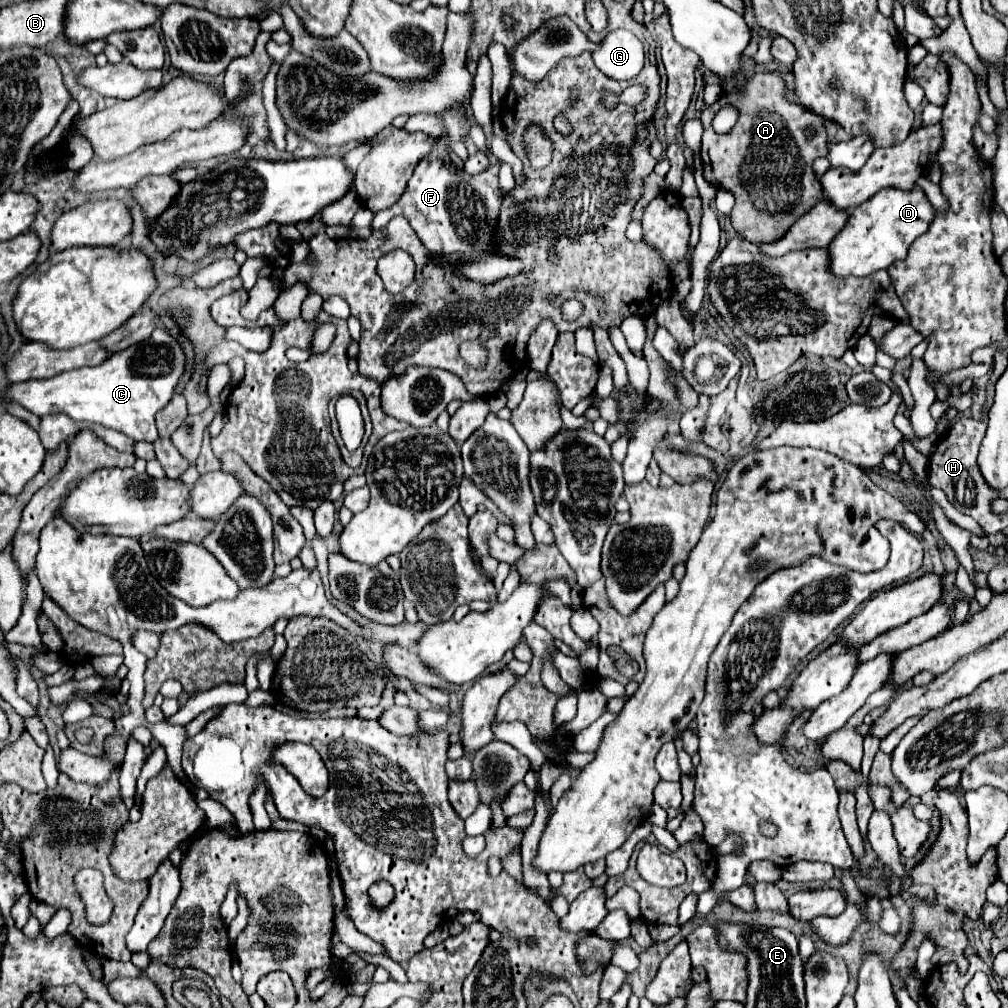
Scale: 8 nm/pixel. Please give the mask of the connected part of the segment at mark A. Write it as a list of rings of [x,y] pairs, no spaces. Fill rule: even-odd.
[[[756,73],[752,79],[746,81],[742,89],[732,89],[724,93],[714,105],[706,107],[702,113],[704,121],[704,141],[702,141],[702,161],[704,161],[704,177],[718,189],[732,191],[736,197],[734,211],[730,213],[732,227],[740,231],[740,235],[752,243],[772,243],[780,239],[794,219],[802,217],[810,207],[820,201],[818,191],[818,177],[812,171],[812,161],[816,157],[824,157],[828,151],[826,143],[826,129],[820,115],[808,111],[802,105],[796,105],[786,99],[784,95],[784,79],[774,73]],[[732,103],[738,111],[738,123],[724,135],[712,129],[712,119],[720,107]],[[814,129],[814,137],[806,137],[804,131]]]

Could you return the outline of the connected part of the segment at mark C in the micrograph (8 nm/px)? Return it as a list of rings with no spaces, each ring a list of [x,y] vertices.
[[[158,327],[146,341],[140,341],[120,353],[114,353],[96,367],[64,371],[54,379],[36,379],[8,385],[6,403],[22,405],[38,417],[64,413],[76,423],[96,423],[102,427],[116,429],[136,441],[154,443],[158,439],[154,415],[172,399],[174,385],[178,383],[182,371],[182,345],[172,339],[162,327]]]

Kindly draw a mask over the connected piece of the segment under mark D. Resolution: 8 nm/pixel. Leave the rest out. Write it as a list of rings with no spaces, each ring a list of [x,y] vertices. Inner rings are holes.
[[[914,187],[912,191],[878,191],[874,199],[868,199],[848,213],[846,225],[828,245],[828,271],[834,277],[868,277],[886,269],[890,263],[906,257],[912,241],[928,231],[932,219],[934,207],[920,187]]]

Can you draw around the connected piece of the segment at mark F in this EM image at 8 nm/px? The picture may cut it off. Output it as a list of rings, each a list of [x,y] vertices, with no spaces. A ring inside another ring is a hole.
[[[450,111],[442,115],[442,119],[446,133],[438,137],[438,147],[434,147],[434,151],[416,167],[400,201],[386,211],[374,213],[372,229],[382,229],[394,215],[402,215],[410,221],[422,245],[432,255],[450,255],[450,263],[462,265],[460,275],[464,279],[474,279],[484,285],[490,285],[504,277],[514,277],[524,271],[522,261],[500,255],[496,251],[494,241],[500,201],[504,197],[504,191],[498,181],[499,165],[492,165],[488,171],[478,175],[458,171],[448,159],[448,149],[450,143],[468,139],[470,121],[464,121],[464,111]]]

